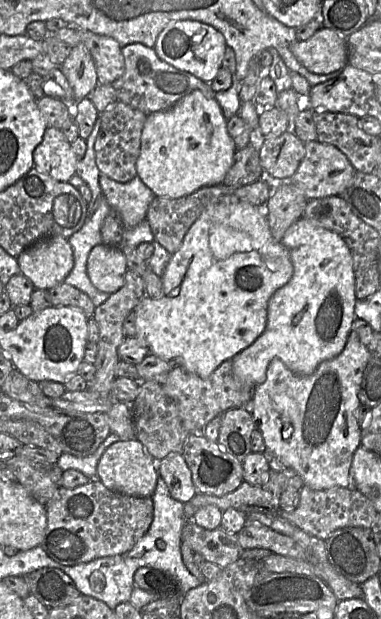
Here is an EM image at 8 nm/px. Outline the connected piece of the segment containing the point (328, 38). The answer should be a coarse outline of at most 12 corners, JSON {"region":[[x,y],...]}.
{"region":[[323,27],[292,52],[315,74],[348,64],[346,38]]}

